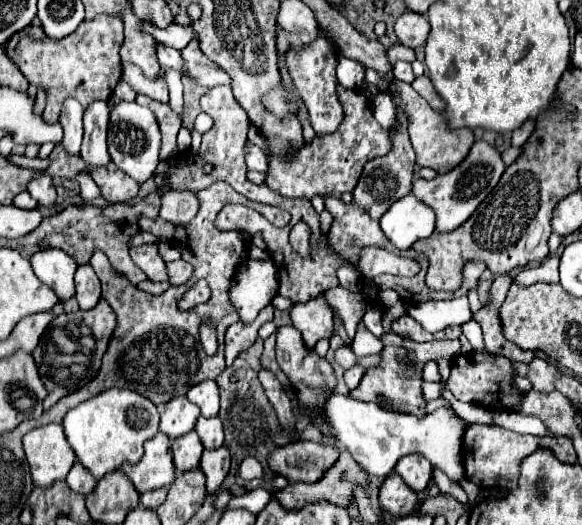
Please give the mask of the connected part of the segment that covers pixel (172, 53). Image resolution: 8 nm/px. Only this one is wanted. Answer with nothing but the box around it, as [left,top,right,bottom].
[157,44,187,78]

